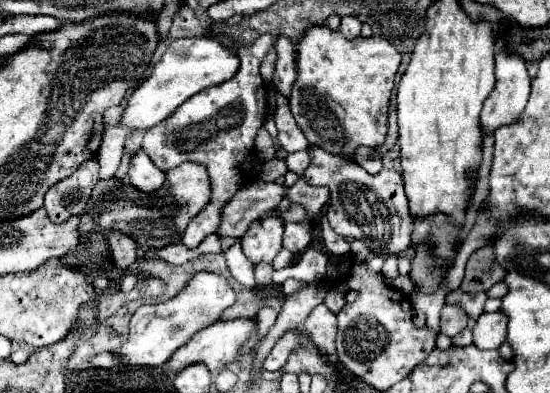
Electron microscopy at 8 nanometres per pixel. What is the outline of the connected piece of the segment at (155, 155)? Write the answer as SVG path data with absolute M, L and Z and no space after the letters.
M210 33L208 39L214 39L236 53L240 61L236 75L216 87L204 89L202 93L190 97L190 101L186 101L182 109L176 109L166 121L162 121L162 125L150 129L150 133L146 133L142 141L142 149L162 171L170 171L184 161L200 163L208 169L212 197L210 203L190 219L182 235L182 243L188 249L196 249L206 239L206 235L218 231L224 205L246 185L246 175L240 165L254 155L254 139L266 119L266 87L260 75L260 63L274 41L272 35L260 35L256 43L244 45L240 41L232 41L224 33Z

